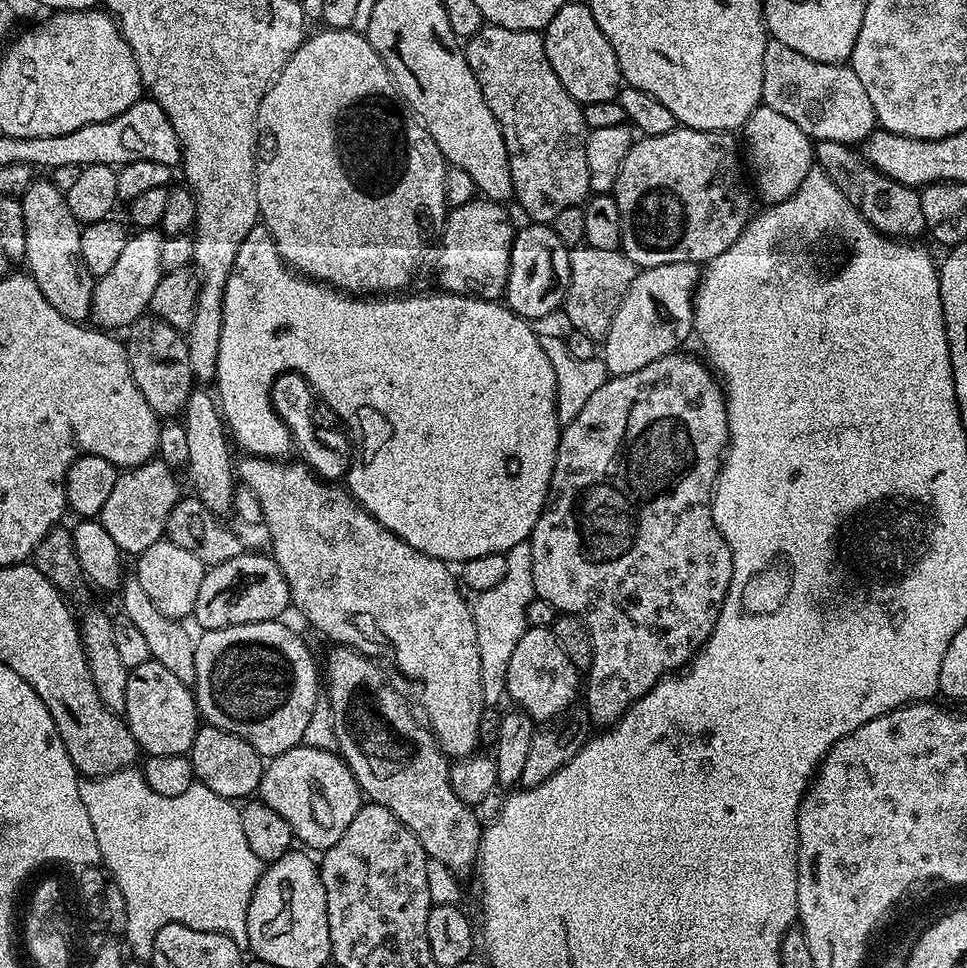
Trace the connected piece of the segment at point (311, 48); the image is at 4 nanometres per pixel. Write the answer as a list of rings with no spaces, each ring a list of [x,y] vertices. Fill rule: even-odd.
[[[323,30],[317,36],[309,35],[300,48],[286,62],[286,66],[281,70],[280,75],[276,77],[276,81],[266,90],[266,94],[262,98],[262,102],[258,106],[258,114],[256,115],[256,193],[258,194],[258,210],[260,211],[260,220],[268,228],[268,232],[272,235],[272,241],[276,243],[278,254],[284,260],[287,267],[297,271],[302,276],[308,277],[310,280],[317,282],[327,282],[331,287],[345,293],[371,297],[373,294],[400,294],[405,291],[404,288],[412,280],[412,275],[416,272],[416,263],[420,260],[420,224],[436,224],[443,225],[450,209],[448,203],[444,200],[446,194],[446,170],[449,165],[446,163],[443,154],[438,150],[438,146],[434,142],[434,138],[430,138],[428,131],[424,129],[423,124],[412,114],[412,109],[400,99],[396,83],[392,80],[392,76],[386,70],[386,66],[382,62],[382,58],[374,50],[374,46],[370,46],[367,35],[356,33],[356,30]]]

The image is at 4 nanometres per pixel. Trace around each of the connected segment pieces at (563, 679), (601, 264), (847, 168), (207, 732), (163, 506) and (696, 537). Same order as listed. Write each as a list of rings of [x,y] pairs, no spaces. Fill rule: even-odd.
[[[529,627],[528,631],[522,634],[518,647],[510,657],[510,670],[506,670],[506,686],[508,687],[507,699],[509,701],[512,699],[516,703],[513,705],[518,706],[519,711],[527,714],[533,722],[551,722],[560,713],[577,703],[578,693],[582,688],[582,676],[572,665],[570,658],[566,658],[566,654],[562,654],[562,646],[558,646],[558,642],[554,642],[554,634],[549,629]]]
[[[585,243],[571,249],[568,257],[570,286],[566,290],[562,311],[570,318],[575,331],[590,334],[590,338],[598,342],[603,341],[610,330],[610,322],[614,322],[614,314],[618,314],[618,306],[622,306],[622,298],[626,298],[626,290],[630,290],[630,282],[634,282],[638,265],[620,248],[597,250]]]
[[[817,140],[814,144],[814,160],[819,171],[827,174],[830,182],[842,190],[844,197],[855,206],[858,214],[862,214],[871,228],[894,240],[909,242],[920,238],[916,236],[925,235],[926,214],[922,214],[920,192],[879,172],[855,147],[842,142]]]
[[[210,723],[197,727],[190,759],[193,777],[199,783],[210,786],[214,794],[233,802],[243,801],[259,789],[266,763],[265,757],[260,756],[258,750],[250,746],[250,742],[238,738],[238,734],[230,734],[226,730],[215,728]]]
[[[159,458],[150,459],[137,468],[121,471],[117,475],[114,491],[110,498],[106,498],[106,506],[102,506],[98,519],[102,526],[106,526],[110,538],[118,542],[121,553],[135,558],[150,550],[154,542],[165,539],[166,518],[170,518],[170,510],[174,510],[182,499],[176,476],[177,473]]]
[[[680,355],[663,356],[650,362],[650,366],[642,366],[642,370],[634,370],[634,374],[611,377],[602,386],[598,386],[594,394],[590,394],[590,399],[586,401],[586,406],[582,406],[578,418],[563,425],[554,458],[548,497],[530,537],[534,554],[536,596],[550,602],[550,606],[554,606],[557,613],[579,616],[586,630],[590,630],[594,662],[586,669],[582,700],[593,725],[596,726],[616,724],[623,718],[628,707],[634,701],[641,700],[656,683],[691,665],[718,622],[718,614],[722,610],[732,581],[732,551],[712,517],[712,494],[720,476],[722,457],[728,447],[726,392],[717,373],[703,359],[700,361],[692,356]]]

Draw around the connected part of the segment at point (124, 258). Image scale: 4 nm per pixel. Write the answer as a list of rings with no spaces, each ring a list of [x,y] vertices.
[[[145,228],[129,235],[114,270],[95,281],[90,320],[97,329],[127,330],[139,316],[149,311],[150,298],[154,298],[154,289],[165,273],[162,266],[163,242],[164,236],[155,228]]]

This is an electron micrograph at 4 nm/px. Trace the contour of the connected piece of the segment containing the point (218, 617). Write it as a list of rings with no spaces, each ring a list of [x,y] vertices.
[[[245,550],[238,558],[230,558],[230,562],[222,562],[205,571],[192,616],[201,624],[201,629],[225,628],[235,624],[280,620],[291,604],[292,595],[286,578],[271,555],[259,556],[256,552]]]

